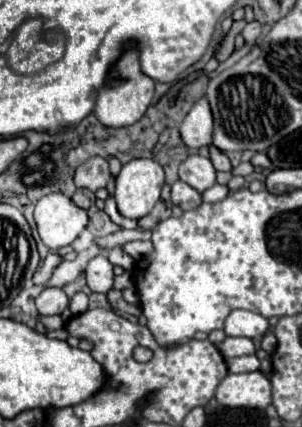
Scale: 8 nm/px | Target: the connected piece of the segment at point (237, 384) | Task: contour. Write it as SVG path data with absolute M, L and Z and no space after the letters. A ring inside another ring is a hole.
M261 372L227 374L215 398L227 408L257 408L265 410L271 404L271 382Z

